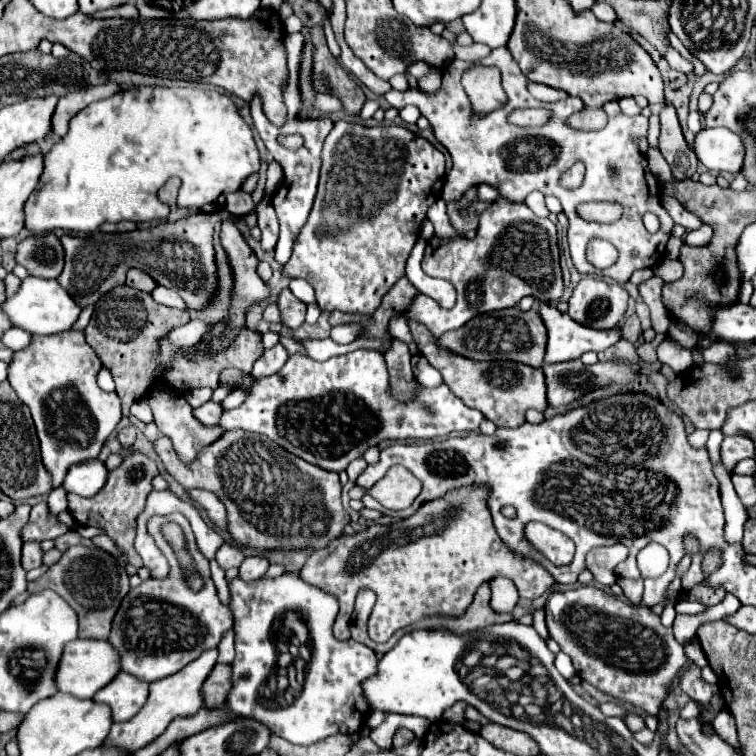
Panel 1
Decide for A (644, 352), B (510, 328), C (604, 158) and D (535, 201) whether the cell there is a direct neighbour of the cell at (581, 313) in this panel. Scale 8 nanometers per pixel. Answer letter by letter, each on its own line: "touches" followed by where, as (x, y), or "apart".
A: apart
B: apart
C: touches (605, 279)
D: apart

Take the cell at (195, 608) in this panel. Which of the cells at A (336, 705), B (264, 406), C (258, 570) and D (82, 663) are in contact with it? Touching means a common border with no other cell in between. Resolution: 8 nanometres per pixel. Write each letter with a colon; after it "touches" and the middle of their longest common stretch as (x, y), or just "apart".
A: touches (232, 616)
B: apart
C: apart
D: touches (117, 653)

